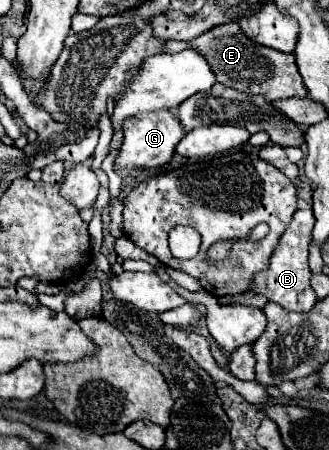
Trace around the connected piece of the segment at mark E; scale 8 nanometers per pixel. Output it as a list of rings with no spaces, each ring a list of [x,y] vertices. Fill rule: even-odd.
[[[237,21],[217,25],[203,35],[195,37],[189,41],[189,45],[199,51],[207,63],[211,65],[217,83],[227,85],[237,91],[247,91],[247,93],[261,93],[267,101],[275,99],[287,99],[287,97],[305,97],[307,89],[303,87],[301,75],[295,67],[295,57],[263,47],[259,43],[253,43],[247,39],[239,27]]]

